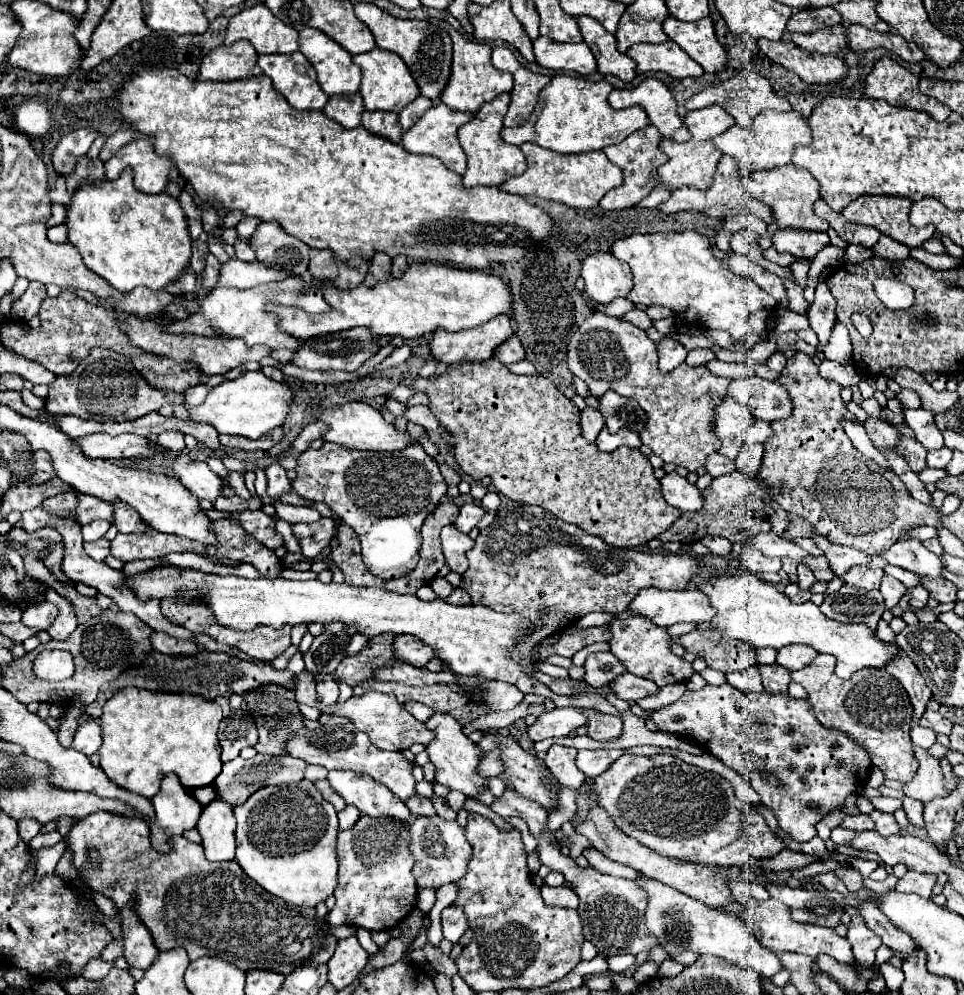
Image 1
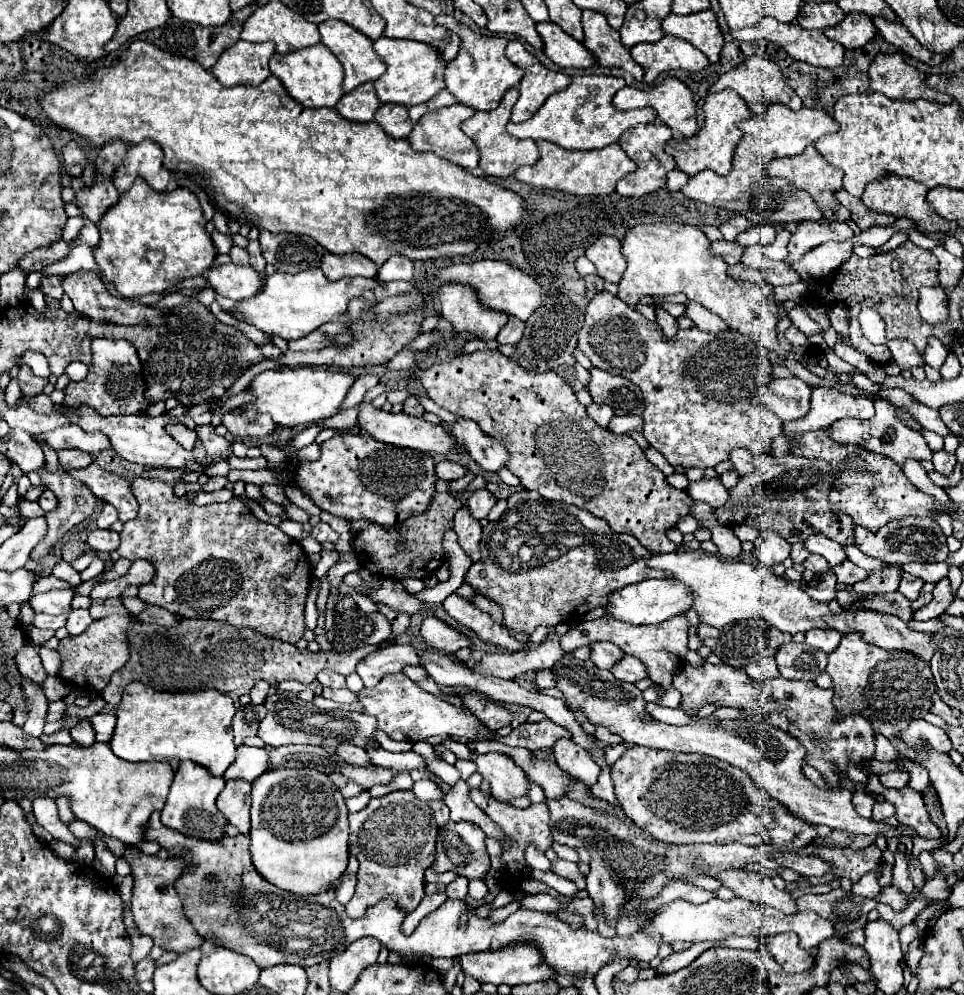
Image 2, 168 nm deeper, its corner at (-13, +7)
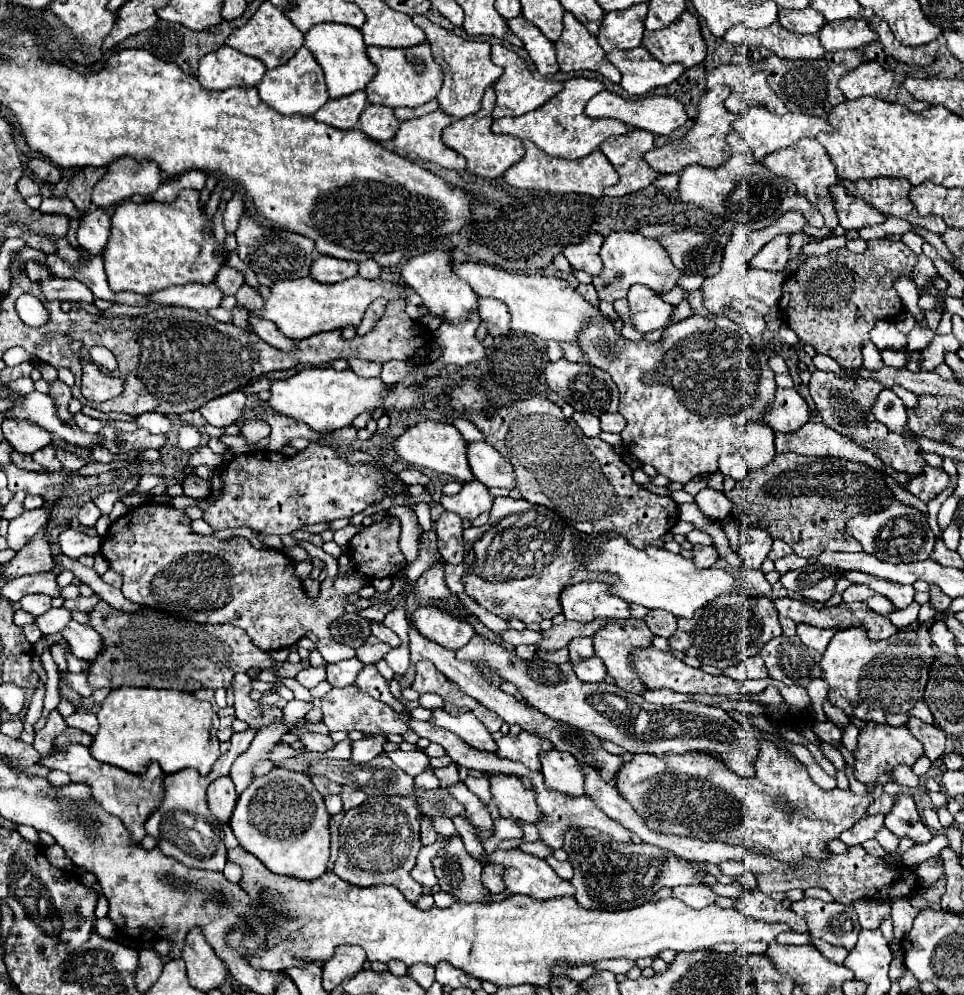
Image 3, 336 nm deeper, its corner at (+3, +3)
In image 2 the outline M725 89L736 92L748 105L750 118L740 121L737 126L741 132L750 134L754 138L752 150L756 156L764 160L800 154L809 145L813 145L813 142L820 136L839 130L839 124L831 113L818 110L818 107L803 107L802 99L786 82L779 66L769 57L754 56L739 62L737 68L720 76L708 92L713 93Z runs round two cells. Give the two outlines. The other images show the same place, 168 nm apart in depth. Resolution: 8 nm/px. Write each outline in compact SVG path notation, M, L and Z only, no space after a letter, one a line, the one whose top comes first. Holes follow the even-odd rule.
M754 56L739 62L737 68L733 68L732 71L728 71L723 76L720 76L718 81L712 84L708 92L713 93L725 89L736 92L740 99L744 100L746 105L748 105L751 115L764 115L771 104L783 104L783 106L787 106L793 111L799 111L803 107L802 99L798 97L796 91L786 82L779 66L769 57Z
M771 104L764 115L750 115L747 120L738 123L738 129L754 138L754 154L764 160L785 158L804 152L809 145L820 138L837 132L839 124L829 112L818 110L818 107L802 107L799 111L790 110L783 104Z

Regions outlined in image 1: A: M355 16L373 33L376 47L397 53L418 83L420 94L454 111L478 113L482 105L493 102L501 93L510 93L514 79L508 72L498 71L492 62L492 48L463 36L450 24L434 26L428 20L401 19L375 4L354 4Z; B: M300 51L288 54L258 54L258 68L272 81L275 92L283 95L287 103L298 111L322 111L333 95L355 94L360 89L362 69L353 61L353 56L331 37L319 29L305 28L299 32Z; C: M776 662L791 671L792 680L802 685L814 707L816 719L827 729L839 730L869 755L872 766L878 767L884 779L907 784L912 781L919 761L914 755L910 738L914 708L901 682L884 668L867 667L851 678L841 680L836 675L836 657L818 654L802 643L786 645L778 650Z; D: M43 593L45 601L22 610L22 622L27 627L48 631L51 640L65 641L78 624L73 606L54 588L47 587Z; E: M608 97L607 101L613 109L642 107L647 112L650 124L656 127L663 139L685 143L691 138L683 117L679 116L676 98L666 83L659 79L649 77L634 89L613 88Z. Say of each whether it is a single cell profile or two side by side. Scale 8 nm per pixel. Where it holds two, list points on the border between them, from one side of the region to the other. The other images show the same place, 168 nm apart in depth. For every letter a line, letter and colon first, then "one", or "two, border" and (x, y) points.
A: two, border (445, 27), (444, 29), (451, 42), (450, 73), (442, 91), (437, 97), (437, 102)
B: two, border (300, 51), (314, 68), (318, 85), (329, 98)
C: two, border (817, 653), (805, 666), (792, 672)
D: two, border (46, 600), (58, 609), (57, 615), (48, 627), (48, 630)
E: one

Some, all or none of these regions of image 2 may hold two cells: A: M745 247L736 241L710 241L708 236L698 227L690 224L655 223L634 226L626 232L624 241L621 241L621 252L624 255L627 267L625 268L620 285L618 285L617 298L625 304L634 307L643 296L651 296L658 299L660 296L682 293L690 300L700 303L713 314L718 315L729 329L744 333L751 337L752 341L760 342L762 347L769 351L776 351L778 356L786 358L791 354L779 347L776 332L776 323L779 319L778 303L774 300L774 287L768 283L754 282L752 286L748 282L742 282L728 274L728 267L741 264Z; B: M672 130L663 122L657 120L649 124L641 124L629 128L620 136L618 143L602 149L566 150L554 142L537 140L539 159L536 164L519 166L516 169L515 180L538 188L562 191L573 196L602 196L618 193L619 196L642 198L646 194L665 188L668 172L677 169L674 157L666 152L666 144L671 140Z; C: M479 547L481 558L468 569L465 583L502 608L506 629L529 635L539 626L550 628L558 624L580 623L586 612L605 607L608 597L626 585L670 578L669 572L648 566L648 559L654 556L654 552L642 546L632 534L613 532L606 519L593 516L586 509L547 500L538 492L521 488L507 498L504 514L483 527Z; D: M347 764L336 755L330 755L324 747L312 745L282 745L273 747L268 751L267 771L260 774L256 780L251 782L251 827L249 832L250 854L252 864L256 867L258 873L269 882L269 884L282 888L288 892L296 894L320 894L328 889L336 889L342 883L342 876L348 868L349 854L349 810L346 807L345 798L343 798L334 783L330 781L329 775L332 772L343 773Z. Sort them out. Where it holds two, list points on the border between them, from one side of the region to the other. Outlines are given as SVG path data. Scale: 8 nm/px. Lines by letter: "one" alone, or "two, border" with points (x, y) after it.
A: two, border (712, 242), (710, 245), (711, 251), (720, 256), (729, 265)
B: two, border (619, 143), (621, 149), (636, 164), (636, 168), (624, 175), (615, 184), (615, 192)
C: one
D: two, border (267, 771), (282, 767), (309, 767), (317, 768), (328, 775)

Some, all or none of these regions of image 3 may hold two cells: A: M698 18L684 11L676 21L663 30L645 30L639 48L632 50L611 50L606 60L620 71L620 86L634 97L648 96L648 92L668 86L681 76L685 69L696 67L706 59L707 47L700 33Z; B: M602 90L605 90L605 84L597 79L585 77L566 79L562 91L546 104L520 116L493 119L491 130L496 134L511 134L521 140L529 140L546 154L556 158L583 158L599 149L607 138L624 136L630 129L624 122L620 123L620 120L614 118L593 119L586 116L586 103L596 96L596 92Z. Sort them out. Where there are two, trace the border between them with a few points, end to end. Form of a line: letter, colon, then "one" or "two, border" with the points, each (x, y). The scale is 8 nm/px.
A: two, border (641, 46), (663, 63), (676, 62), (685, 68)
B: one

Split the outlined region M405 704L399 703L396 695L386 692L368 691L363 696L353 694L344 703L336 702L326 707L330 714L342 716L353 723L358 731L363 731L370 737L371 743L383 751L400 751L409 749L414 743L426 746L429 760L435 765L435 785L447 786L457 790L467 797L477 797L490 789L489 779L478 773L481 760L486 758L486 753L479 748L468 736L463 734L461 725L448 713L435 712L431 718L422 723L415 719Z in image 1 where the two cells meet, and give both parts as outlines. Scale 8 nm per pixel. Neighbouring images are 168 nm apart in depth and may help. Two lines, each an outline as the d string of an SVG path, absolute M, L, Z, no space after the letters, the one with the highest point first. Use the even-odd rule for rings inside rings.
M368 691L363 696L353 694L349 700L344 703L336 702L334 705L326 707L330 714L342 716L350 723L353 723L358 731L363 731L370 737L371 743L383 751L400 751L409 749L414 743L426 746L435 740L435 733L431 728L427 728L426 722L415 719L407 709L405 704L399 703L396 695L386 692Z
M437 713L426 722L427 728L435 733L435 740L426 745L429 760L435 765L435 785L447 786L457 790L467 797L477 797L490 789L489 779L478 773L481 760L486 758L486 753L479 748L468 736L463 734L461 725L448 713Z

